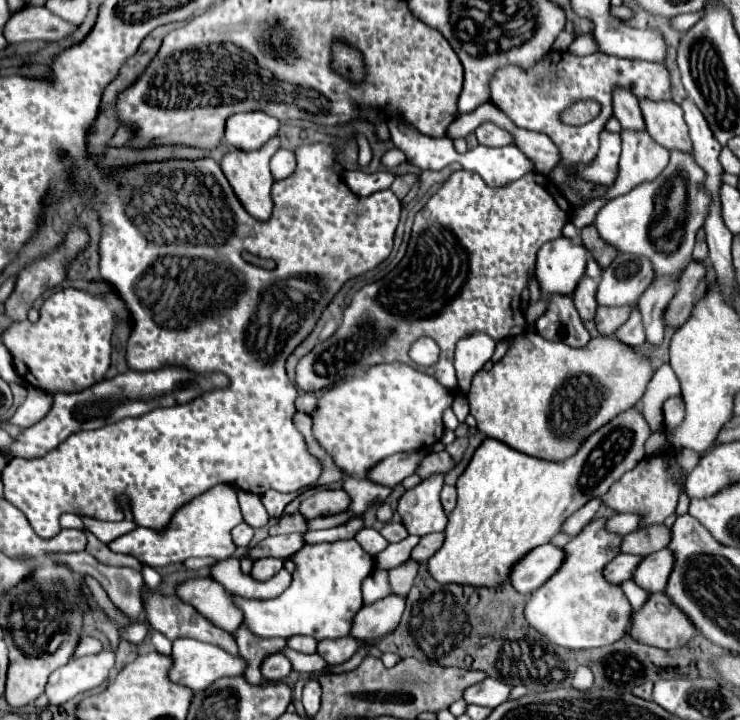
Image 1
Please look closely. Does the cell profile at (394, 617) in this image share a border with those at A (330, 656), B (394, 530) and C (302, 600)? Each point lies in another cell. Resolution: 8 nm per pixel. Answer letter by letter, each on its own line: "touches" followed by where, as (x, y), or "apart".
A: touches (355, 638)
B: apart
C: touches (352, 619)

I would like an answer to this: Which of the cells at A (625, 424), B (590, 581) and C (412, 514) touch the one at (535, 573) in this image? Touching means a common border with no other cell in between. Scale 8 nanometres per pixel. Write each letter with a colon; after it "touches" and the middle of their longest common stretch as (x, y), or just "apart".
A: touches (522, 556)
B: touches (552, 575)
C: apart

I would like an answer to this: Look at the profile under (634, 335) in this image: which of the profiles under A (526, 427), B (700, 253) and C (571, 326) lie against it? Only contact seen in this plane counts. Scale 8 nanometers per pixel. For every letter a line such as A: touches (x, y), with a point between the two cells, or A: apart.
A: touches (625, 342)
B: apart
C: apart

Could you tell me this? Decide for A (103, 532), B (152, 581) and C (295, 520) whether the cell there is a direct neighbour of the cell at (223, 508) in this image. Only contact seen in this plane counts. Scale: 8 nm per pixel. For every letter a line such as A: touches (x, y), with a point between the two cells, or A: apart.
A: touches (123, 534)
B: touches (148, 564)
C: apart

